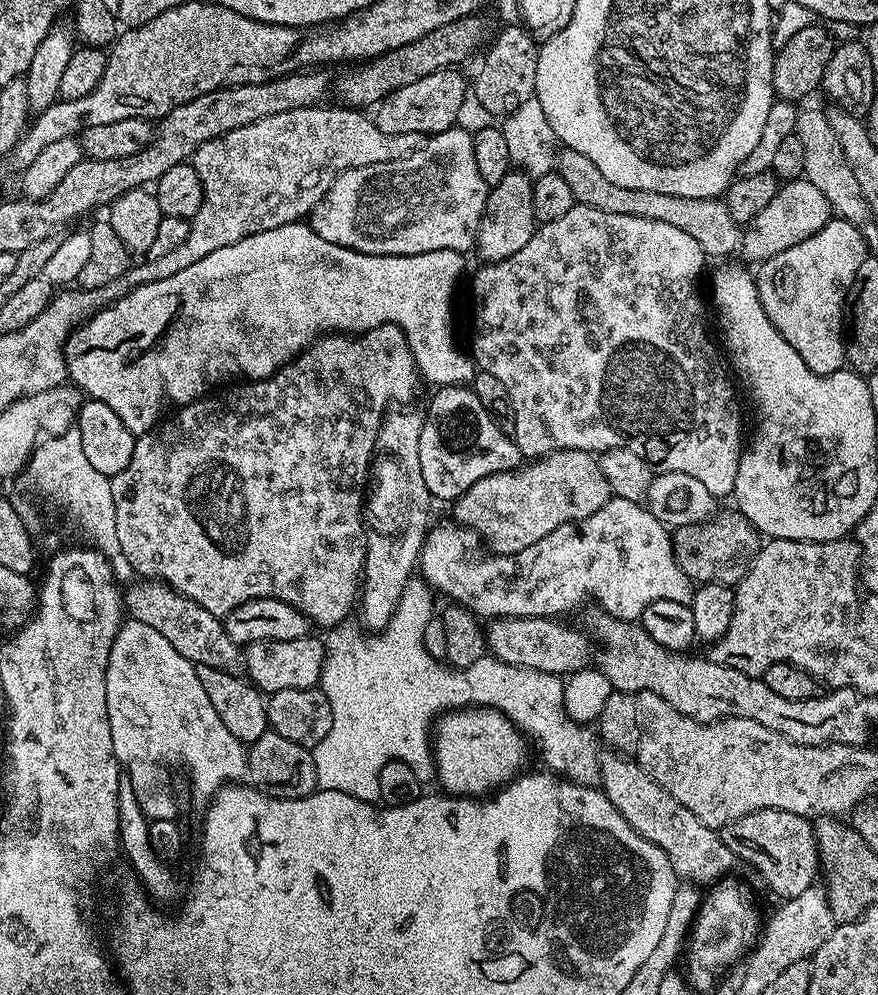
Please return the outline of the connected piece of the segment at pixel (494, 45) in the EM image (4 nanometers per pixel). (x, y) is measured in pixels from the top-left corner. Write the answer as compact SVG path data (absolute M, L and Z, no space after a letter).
M519 23L512 24L495 33L494 39L483 53L484 61L476 72L474 80L474 100L481 104L492 116L505 118L518 110L527 99L535 97L538 78L538 54L540 44Z

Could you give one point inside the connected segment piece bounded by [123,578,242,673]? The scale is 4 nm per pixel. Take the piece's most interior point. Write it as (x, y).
(200, 637)

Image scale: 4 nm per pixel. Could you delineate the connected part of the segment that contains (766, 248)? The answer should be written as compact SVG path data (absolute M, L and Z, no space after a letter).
M808 179L781 183L774 198L743 229L742 256L755 262L769 260L774 254L782 254L782 250L790 250L790 246L798 246L798 242L822 230L822 226L826 226L833 216L833 210L826 202L826 194L822 194L822 190L818 190L818 186L814 186Z

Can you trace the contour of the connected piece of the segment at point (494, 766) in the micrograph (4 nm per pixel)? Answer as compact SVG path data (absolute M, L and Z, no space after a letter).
M461 708L443 713L434 724L436 776L449 796L484 798L521 775L528 752L519 728L494 708Z

